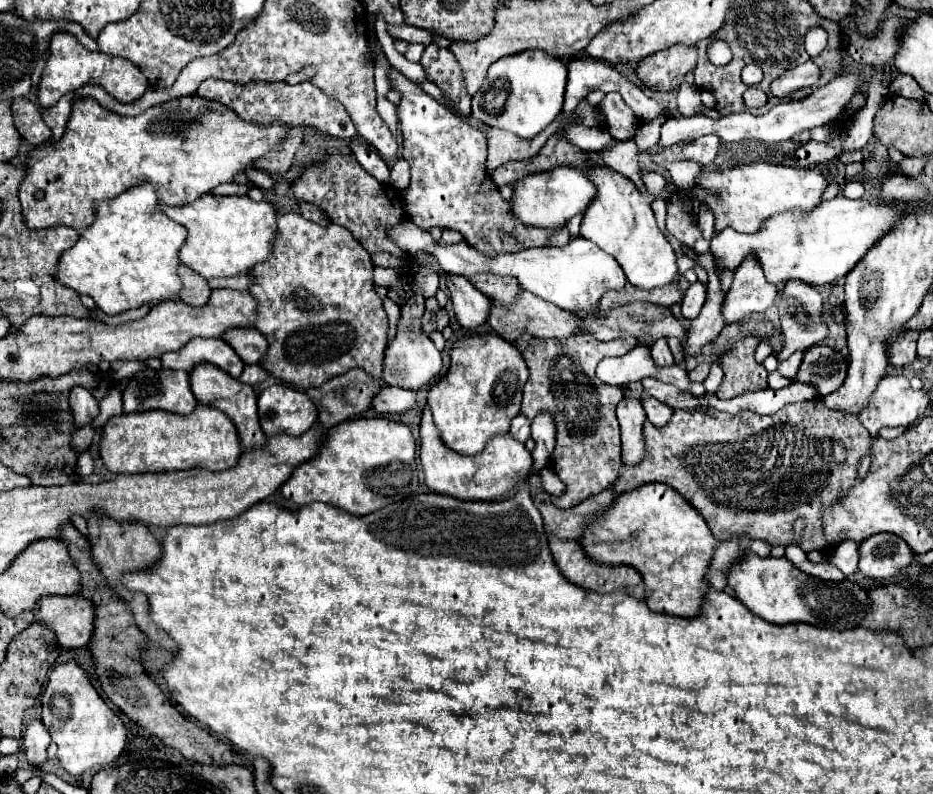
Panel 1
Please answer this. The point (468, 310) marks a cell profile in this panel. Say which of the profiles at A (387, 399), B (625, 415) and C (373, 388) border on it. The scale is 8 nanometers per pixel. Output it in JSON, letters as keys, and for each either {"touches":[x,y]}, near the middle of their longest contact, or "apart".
{"A":"apart","B":"apart","C":"apart"}

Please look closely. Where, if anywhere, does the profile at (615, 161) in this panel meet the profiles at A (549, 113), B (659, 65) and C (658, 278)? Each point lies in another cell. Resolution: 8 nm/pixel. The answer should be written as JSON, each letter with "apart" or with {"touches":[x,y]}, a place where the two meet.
{"A":"apart","B":"apart","C":{"touches":[627,177]}}

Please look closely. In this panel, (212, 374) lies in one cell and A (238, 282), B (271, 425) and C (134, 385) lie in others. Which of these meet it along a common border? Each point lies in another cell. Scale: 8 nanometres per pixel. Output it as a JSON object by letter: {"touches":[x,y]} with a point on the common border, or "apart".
{"A":"apart","B":{"touches":[259,418]},"C":{"touches":[190,387]}}

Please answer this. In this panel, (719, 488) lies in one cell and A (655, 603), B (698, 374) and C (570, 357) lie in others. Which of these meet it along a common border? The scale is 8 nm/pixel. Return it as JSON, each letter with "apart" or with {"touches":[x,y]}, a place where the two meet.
{"A":{"touches":[682,496]},"B":"apart","C":{"touches":[617,476]}}

